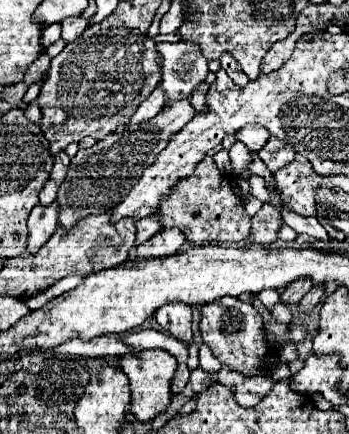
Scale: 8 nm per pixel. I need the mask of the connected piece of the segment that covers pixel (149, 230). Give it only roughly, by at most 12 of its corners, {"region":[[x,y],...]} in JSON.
{"region":[[157,216],[141,218],[137,226],[137,246],[161,230]]}

